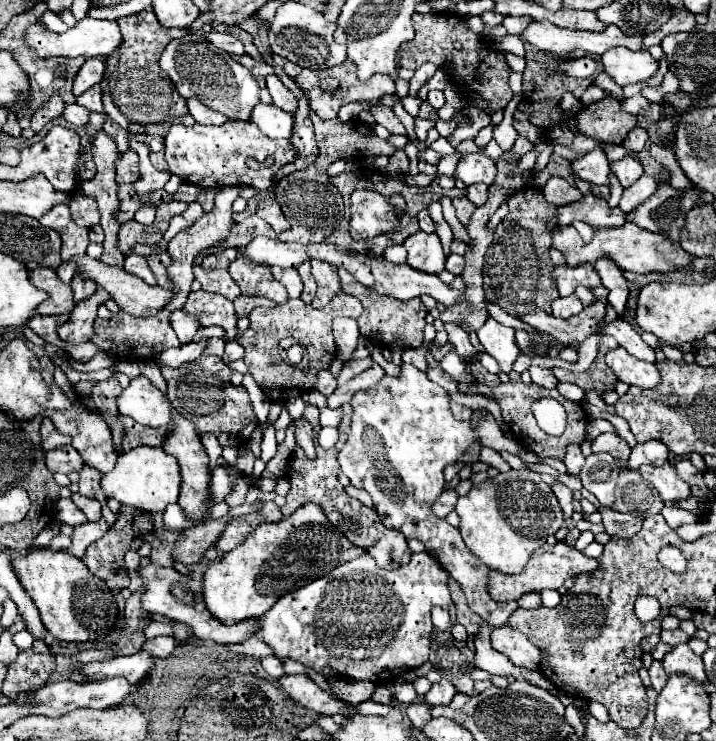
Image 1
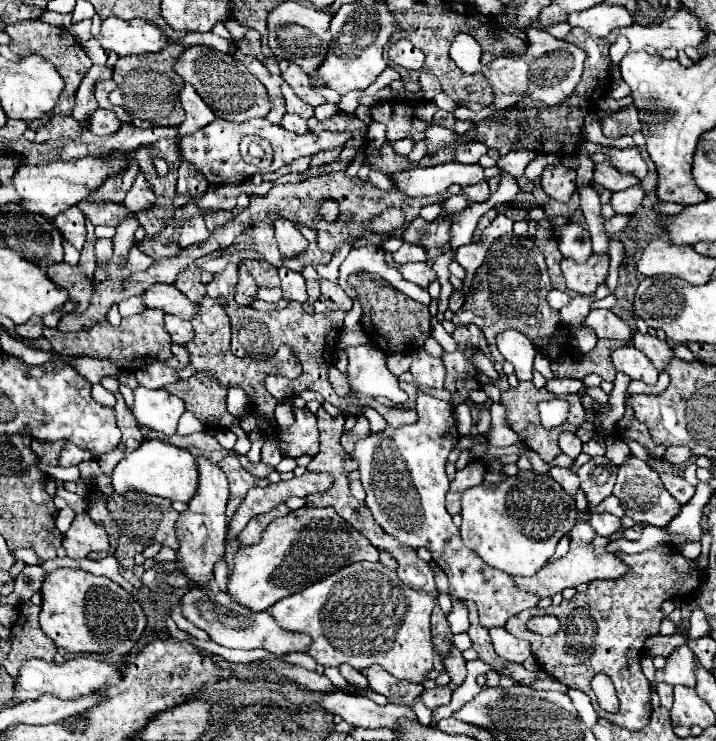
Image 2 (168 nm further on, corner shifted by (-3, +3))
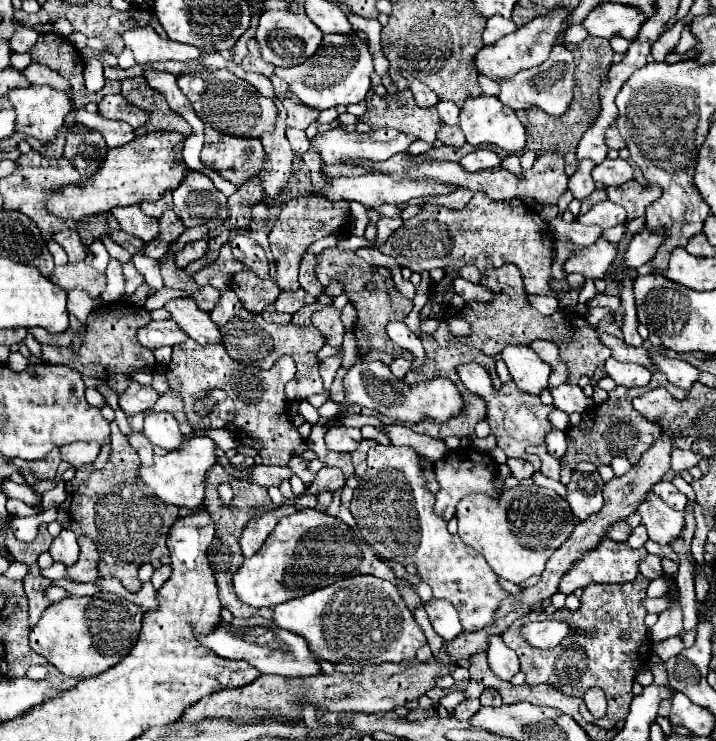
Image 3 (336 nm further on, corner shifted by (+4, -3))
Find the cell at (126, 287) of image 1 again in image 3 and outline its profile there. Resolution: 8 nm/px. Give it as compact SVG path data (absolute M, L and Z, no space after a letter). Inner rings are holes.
M170 299L164 309L172 315L176 325L200 345L208 345L212 341L222 341L218 327L210 321L206 311L200 311L190 299Z

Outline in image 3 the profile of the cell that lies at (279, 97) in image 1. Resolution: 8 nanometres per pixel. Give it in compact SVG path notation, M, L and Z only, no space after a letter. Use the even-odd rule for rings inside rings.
M282 99L284 107L286 107L286 123L288 127L296 127L296 129L306 129L314 119L318 119L318 111L316 109L310 109L310 107L304 107L304 105L298 105L290 99Z

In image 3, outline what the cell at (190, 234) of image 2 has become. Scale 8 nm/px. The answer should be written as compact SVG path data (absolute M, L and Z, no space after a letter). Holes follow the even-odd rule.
M200 239L200 241L192 241L192 243L188 243L188 245L176 255L176 265L180 265L180 269L184 269L190 261L204 257L204 255L206 255L206 247L208 247L206 239Z

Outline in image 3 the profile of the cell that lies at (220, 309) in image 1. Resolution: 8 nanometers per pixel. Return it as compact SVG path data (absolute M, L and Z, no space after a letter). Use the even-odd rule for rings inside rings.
M188 339L184 345L176 345L172 353L172 361L166 367L166 377L170 387L176 389L184 399L184 411L188 413L188 421L196 425L196 429L228 429L234 433L242 445L248 445L258 451L264 459L264 465L288 465L294 457L292 451L302 445L300 433L292 419L286 413L286 395L284 385L294 379L296 365L290 357L280 357L268 373L258 367L242 367L236 363L224 349L222 343L198 345ZM222 389L226 391L226 399L218 401L208 415L198 415L194 411L196 401L202 401L208 391Z

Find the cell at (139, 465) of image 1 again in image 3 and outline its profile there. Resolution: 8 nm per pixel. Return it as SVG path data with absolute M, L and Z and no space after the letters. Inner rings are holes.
M192 437L180 449L170 451L166 455L156 455L154 465L138 465L136 475L160 497L160 501L194 509L204 501L204 487L206 487L206 471L214 465L214 441L210 437Z

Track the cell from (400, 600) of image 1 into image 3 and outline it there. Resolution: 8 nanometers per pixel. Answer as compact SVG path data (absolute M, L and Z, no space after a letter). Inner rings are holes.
M354 575L340 579L324 589L316 589L300 599L292 599L274 607L274 623L280 629L288 629L308 641L308 647L316 661L330 661L330 663L350 663L350 665L378 665L378 663L404 663L416 659L416 651L426 645L426 637L416 623L412 611L402 601L398 589L380 577L374 575Z

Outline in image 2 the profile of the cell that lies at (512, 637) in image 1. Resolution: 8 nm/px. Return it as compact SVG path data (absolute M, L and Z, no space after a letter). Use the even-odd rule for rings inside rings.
M493 627L493 629L489 629L489 633L491 633L491 643L495 647L495 653L499 657L503 657L505 661L523 663L527 657L531 657L531 645L529 645L529 641L513 637L503 627Z

